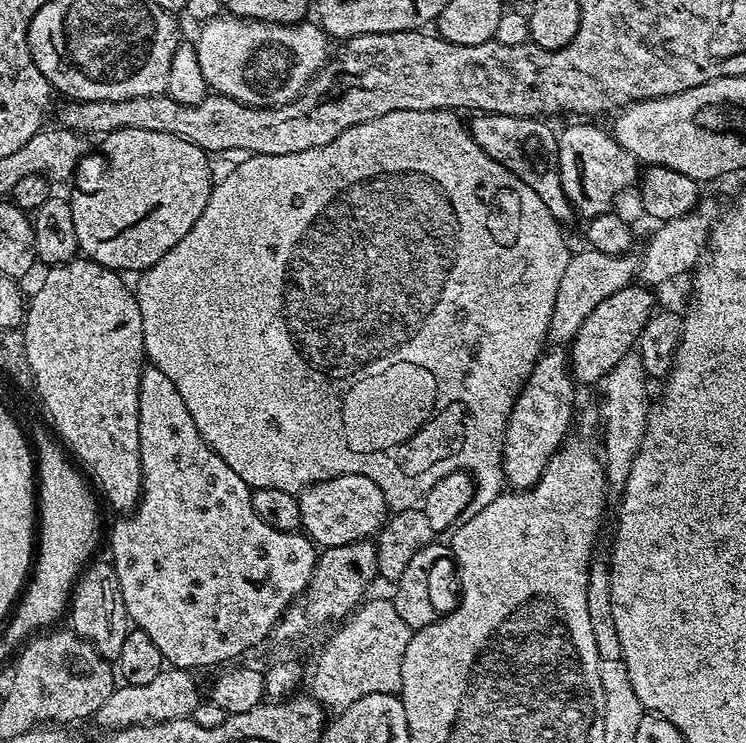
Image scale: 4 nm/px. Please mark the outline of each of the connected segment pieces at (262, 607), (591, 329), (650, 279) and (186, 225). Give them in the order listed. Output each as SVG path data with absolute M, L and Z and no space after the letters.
M148 366L140 375L140 393L138 394L138 438L140 439L140 465L142 466L142 486L140 487L140 501L130 514L120 518L112 528L112 556L110 562L118 574L118 586L122 590L122 602L128 611L129 621L139 631L150 634L150 642L162 650L165 661L173 668L208 668L211 664L220 664L223 660L232 660L243 654L247 648L263 642L267 636L273 635L274 629L280 623L281 616L298 597L310 582L310 574L316 565L318 555L317 545L308 539L307 535L299 531L283 532L274 530L258 514L252 505L253 489L248 487L222 458L198 434L198 426L194 426L194 418L190 418L190 410L186 410L186 402L182 402L182 394L178 394L174 382L162 374L162 370Z
M629 286L610 294L582 322L578 334L573 336L570 345L570 371L577 385L599 385L614 366L622 359L622 354L633 351L636 340L642 334L642 326L646 326L648 317L654 311L652 296L647 287Z
M708 198L701 199L690 214L682 214L682 218L665 220L660 228L648 240L644 248L644 257L638 260L638 280L641 285L668 284L679 276L687 277L700 263L705 248L708 246L708 236L712 232L712 225L716 223L718 207Z
M123 128L103 137L104 156L108 159L108 173L104 185L93 192L71 193L74 214L74 234L78 234L79 251L85 257L121 274L139 274L154 266L170 249L182 242L186 234L202 218L206 202L212 193L214 175L209 153L203 152L193 140L178 134L158 130Z

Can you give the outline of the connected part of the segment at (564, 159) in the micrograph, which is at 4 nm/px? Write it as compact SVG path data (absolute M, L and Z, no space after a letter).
M576 122L558 132L560 185L573 209L584 218L613 211L618 194L629 191L638 180L638 161L612 135L596 122Z

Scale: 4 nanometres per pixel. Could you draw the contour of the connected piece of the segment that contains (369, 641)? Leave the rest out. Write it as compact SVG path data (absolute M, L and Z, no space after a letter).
M391 599L363 601L340 627L316 662L311 695L333 712L344 711L367 694L397 695L401 688L402 658L413 631L399 617Z

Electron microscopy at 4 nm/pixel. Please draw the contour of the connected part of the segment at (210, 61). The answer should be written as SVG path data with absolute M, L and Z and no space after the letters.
M221 14L199 25L200 33L194 37L194 43L198 50L198 62L202 65L202 75L206 78L209 89L215 95L234 98L255 108L276 108L279 104L288 104L304 91L305 85L330 59L328 33L319 23L308 23L270 24L266 20Z

